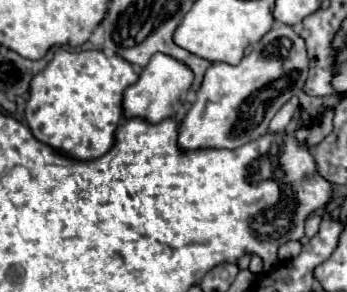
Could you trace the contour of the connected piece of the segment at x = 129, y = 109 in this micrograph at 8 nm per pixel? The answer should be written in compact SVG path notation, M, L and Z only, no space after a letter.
M157 52L155 56L151 56L149 64L141 70L137 84L129 86L127 92L123 94L123 110L127 118L135 118L141 116L151 124L157 124L165 118L171 118L177 114L177 110L185 104L187 92L191 88L193 82L193 72L187 64L183 64L181 60L161 54Z

